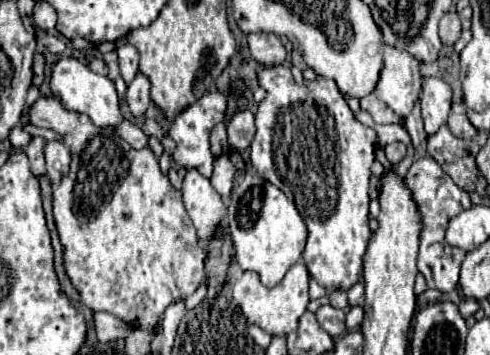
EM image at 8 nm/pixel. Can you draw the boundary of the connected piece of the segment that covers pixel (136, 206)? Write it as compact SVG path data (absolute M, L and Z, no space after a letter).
M53 95L37 99L27 113L23 113L23 123L53 129L71 149L71 171L61 185L53 189L53 215L63 243L65 271L77 287L81 301L93 311L119 315L133 327L145 327L157 333L165 307L177 297L191 295L205 277L205 251L197 241L181 193L159 173L159 163L151 149L135 151L113 129L95 127L87 115L65 109Z

